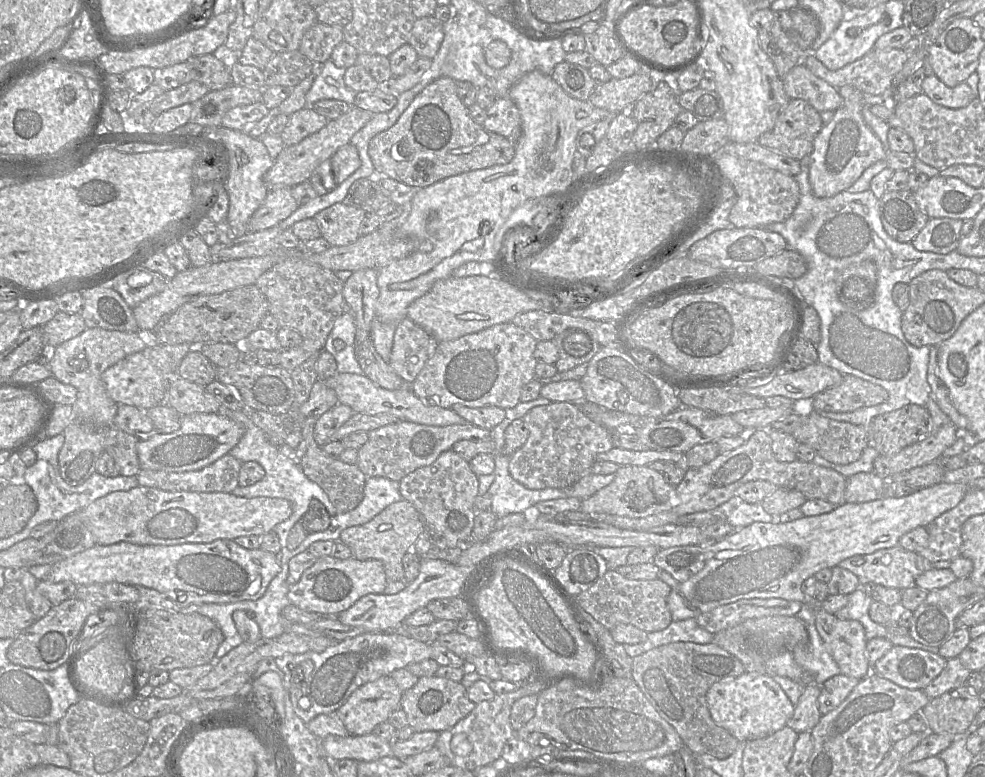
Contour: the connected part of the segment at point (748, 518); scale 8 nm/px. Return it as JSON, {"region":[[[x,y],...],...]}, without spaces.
{"region":[[[731,497],[718,507],[718,512],[726,517],[733,531],[744,528],[754,522],[779,523],[779,515],[764,511],[760,503],[747,503],[740,498]]]}

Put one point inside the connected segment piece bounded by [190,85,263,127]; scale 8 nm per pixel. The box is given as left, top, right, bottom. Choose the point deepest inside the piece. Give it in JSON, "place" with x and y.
{"place":[209,110]}

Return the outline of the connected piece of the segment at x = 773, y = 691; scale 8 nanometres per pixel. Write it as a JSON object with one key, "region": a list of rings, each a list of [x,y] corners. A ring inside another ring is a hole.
{"region":[[[750,672],[713,684],[706,693],[706,703],[714,722],[741,742],[763,738],[782,729],[795,708],[772,676]]]}

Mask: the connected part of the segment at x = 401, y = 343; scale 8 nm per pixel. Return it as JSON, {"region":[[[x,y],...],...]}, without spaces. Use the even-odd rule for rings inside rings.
{"region":[[[404,317],[396,323],[388,364],[406,383],[412,384],[435,354],[437,345],[432,335]]]}

